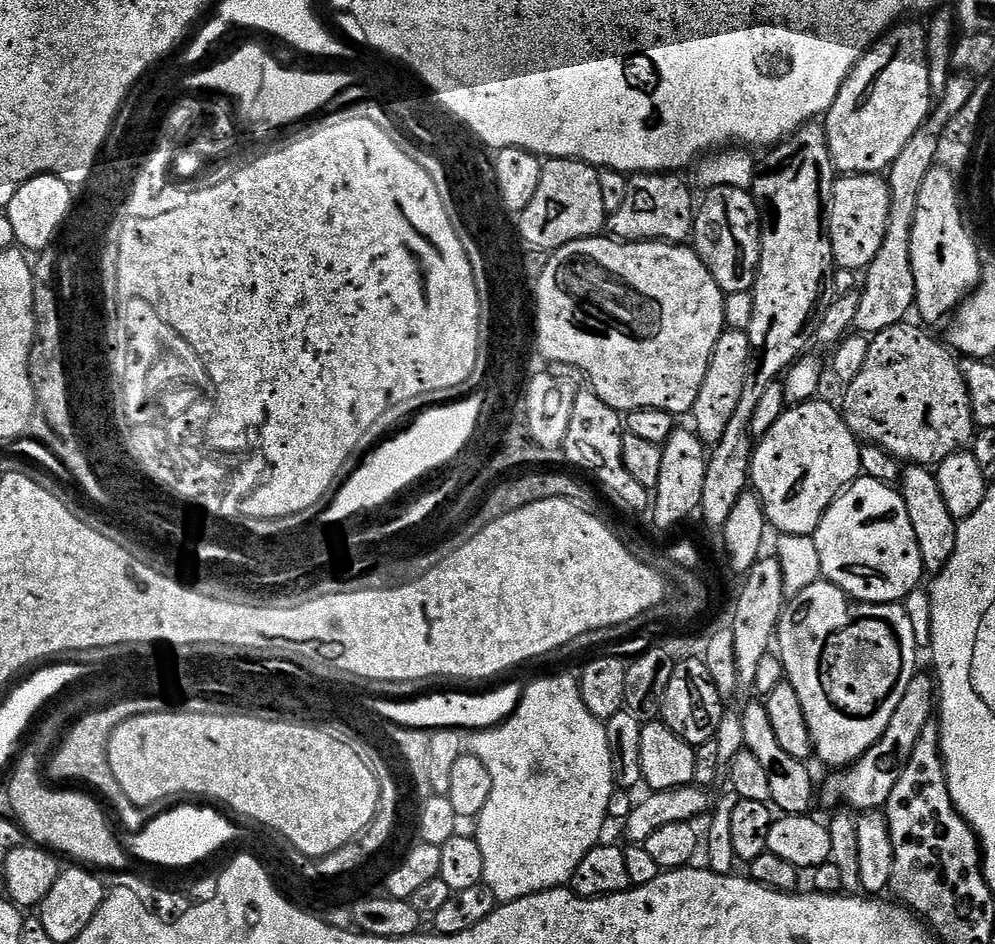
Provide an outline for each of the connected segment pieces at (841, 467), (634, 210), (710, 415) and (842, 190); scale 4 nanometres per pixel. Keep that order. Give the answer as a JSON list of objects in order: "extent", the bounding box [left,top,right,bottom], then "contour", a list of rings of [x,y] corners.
[{"extent":[751,399,862,536],"contour":[[[820,399],[805,400],[785,410],[767,434],[759,437],[752,454],[751,487],[764,504],[765,521],[780,534],[812,536],[836,497],[862,475],[861,441],[850,430],[841,409]]]},{"extent":[607,174,694,242],"contour":[[[680,174],[641,175],[640,185],[637,188],[635,185],[634,191],[629,195],[628,203],[607,217],[607,231],[624,242],[687,241],[691,237],[694,223],[694,200],[692,204],[692,192],[682,177],[683,175]]]},{"extent":[690,330,752,446],"contour":[[[725,330],[718,338],[718,346],[714,346],[714,354],[710,358],[710,366],[702,382],[702,390],[698,390],[698,398],[690,413],[694,431],[705,446],[714,446],[719,442],[726,431],[726,425],[734,415],[734,410],[738,410],[738,398],[742,398],[742,386],[746,382],[748,358],[751,355],[752,347],[747,331]]]},{"extent":[826,175,890,269],"contour":[[[841,175],[833,183],[830,203],[826,208],[826,231],[832,243],[833,261],[841,268],[867,269],[886,238],[890,214],[888,181],[883,175]]]}]

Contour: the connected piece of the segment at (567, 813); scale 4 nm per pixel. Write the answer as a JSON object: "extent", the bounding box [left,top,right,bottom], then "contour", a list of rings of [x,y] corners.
{"extent":[466,676,614,904],"contour":[[[548,676],[545,680],[536,680],[525,687],[520,705],[507,720],[483,730],[476,730],[467,737],[466,748],[473,756],[477,756],[490,770],[490,798],[486,798],[486,806],[482,806],[478,819],[475,821],[474,835],[478,846],[482,846],[482,866],[484,867],[484,885],[494,894],[500,904],[509,904],[518,898],[526,898],[530,894],[545,892],[551,888],[559,888],[571,881],[574,870],[578,870],[578,862],[584,855],[601,843],[604,823],[609,823],[608,807],[614,794],[612,782],[612,763],[610,762],[610,742],[606,738],[605,721],[600,720],[590,710],[586,710],[586,702],[582,702],[580,681],[573,676]]]}

